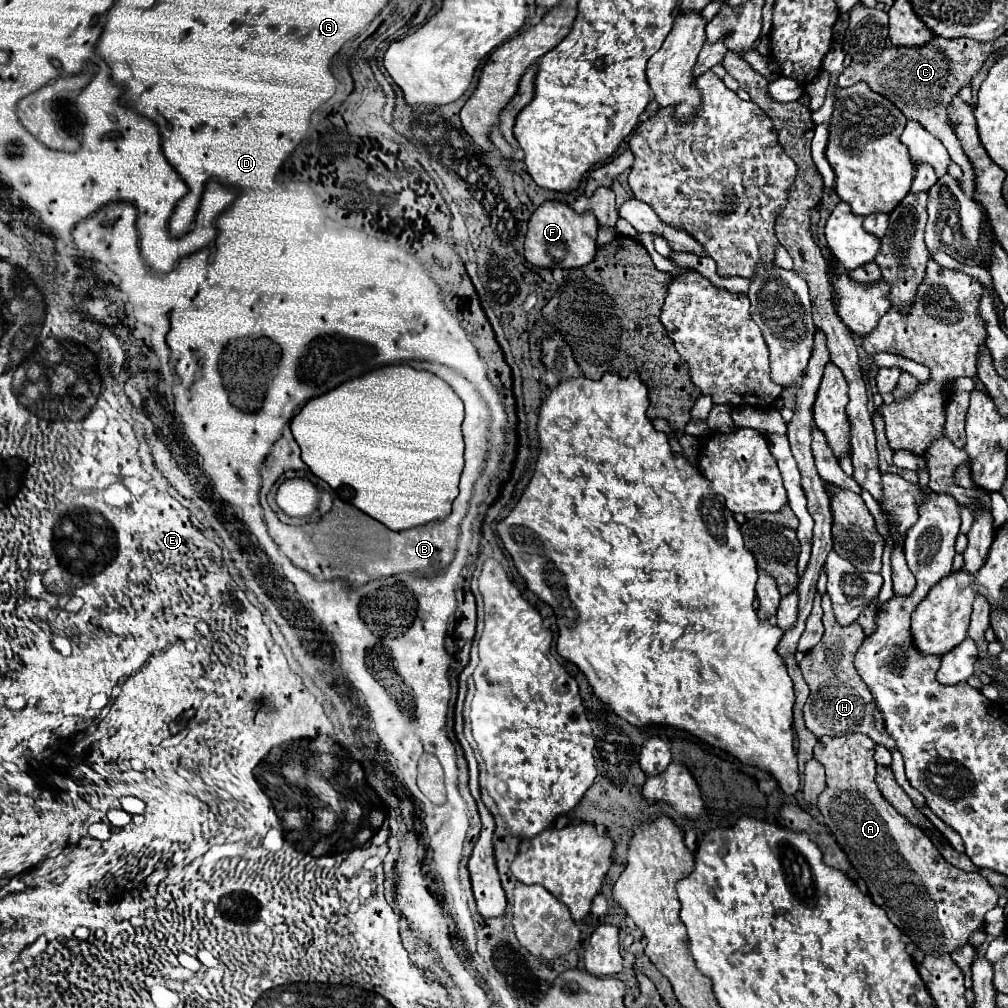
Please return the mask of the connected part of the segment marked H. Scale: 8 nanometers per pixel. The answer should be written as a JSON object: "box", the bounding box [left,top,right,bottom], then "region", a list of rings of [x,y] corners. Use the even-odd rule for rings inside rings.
{"box":[799,595,895,751],"region":[[[823,595],[823,627],[825,633],[821,641],[805,653],[805,659],[799,663],[799,669],[809,685],[809,699],[803,707],[803,717],[805,717],[805,727],[815,735],[847,735],[847,733],[865,733],[869,735],[877,745],[895,751],[895,739],[887,733],[885,721],[881,711],[875,705],[875,699],[871,691],[867,689],[865,681],[855,669],[855,653],[859,645],[863,643],[865,635],[859,623],[851,623],[847,627],[839,625],[835,621],[833,609],[831,609],[831,599]]]}

